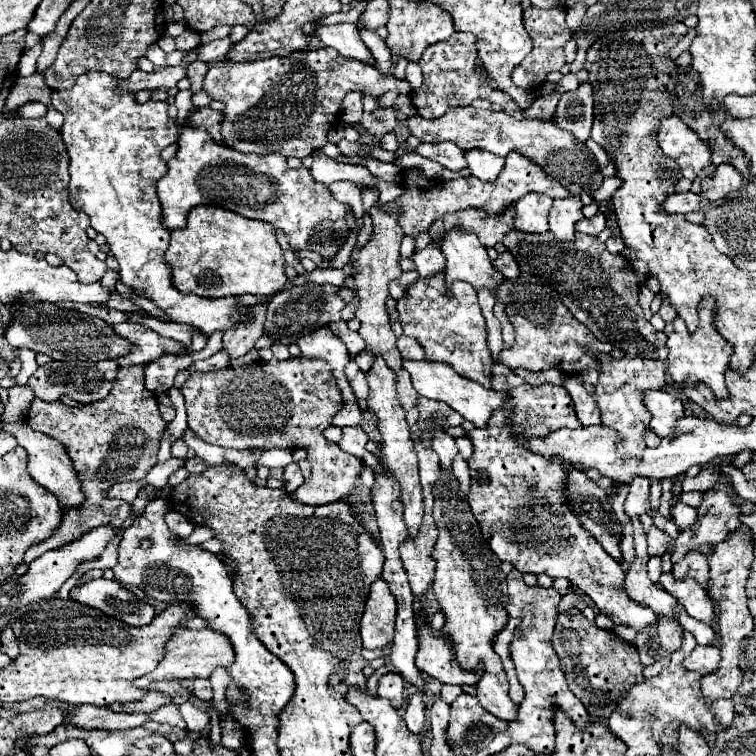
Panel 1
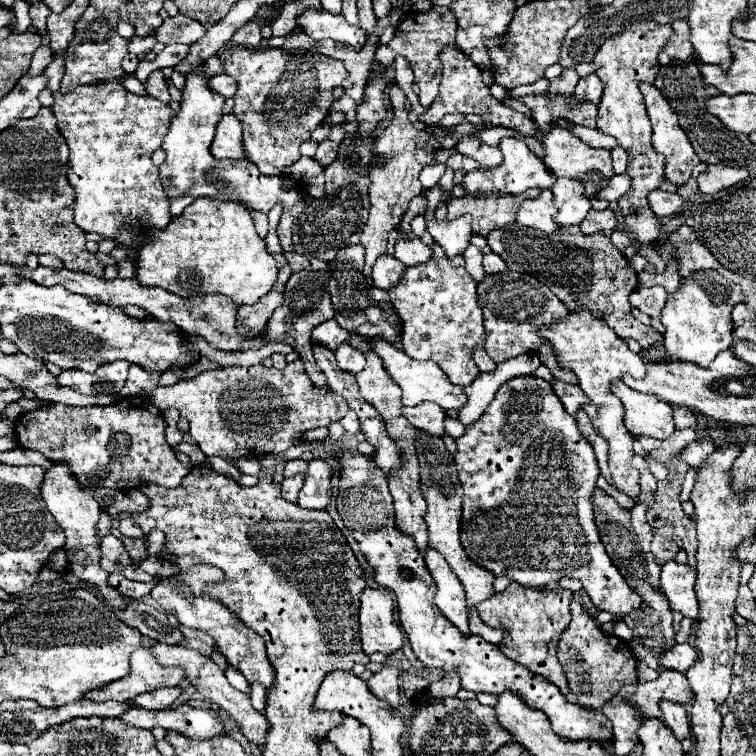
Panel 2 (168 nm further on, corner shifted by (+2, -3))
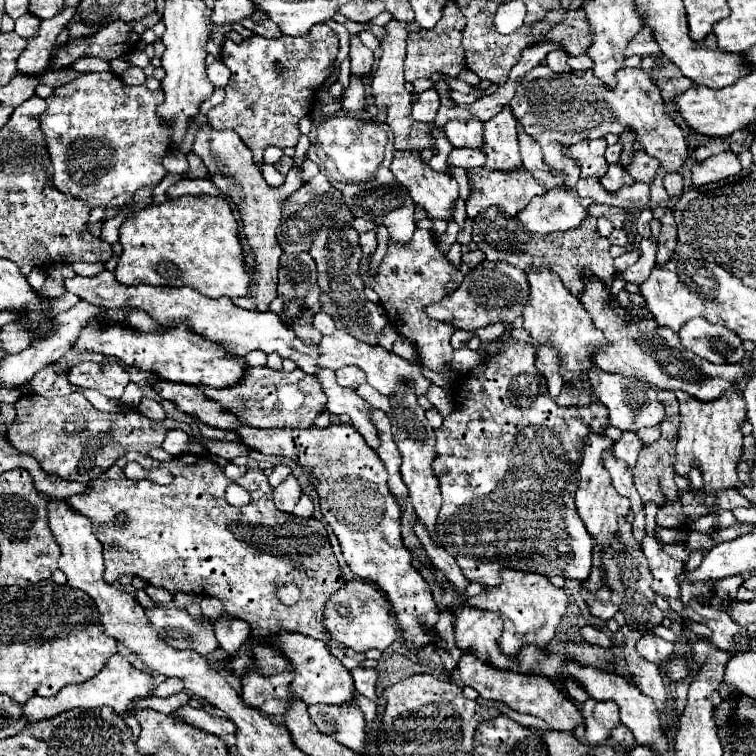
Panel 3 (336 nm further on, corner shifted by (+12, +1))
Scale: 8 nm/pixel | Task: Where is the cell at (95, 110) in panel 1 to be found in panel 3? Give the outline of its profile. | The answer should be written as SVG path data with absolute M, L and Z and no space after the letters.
M90 72L90 74L78 76L76 80L72 80L66 86L56 88L54 94L50 98L46 98L46 102L48 102L48 108L40 114L40 128L44 132L46 148L50 152L50 160L52 160L52 166L54 166L52 180L54 180L54 186L60 192L72 194L74 198L84 200L90 208L96 208L96 206L106 206L112 198L116 198L122 192L136 192L136 190L140 190L144 186L158 186L160 180L166 176L166 170L162 166L162 158L170 150L168 148L168 124L160 124L160 118L156 116L156 108L164 102L164 92L162 90L148 90L146 86L128 86L128 84L122 82L120 76L116 76L112 72Z

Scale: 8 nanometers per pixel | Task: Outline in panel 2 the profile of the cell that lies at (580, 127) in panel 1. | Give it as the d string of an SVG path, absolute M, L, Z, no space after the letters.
M595 73L586 76L586 78L580 78L580 82L578 82L576 90L574 90L574 98L578 102L598 104L600 96L602 96L602 82L598 80L598 76Z

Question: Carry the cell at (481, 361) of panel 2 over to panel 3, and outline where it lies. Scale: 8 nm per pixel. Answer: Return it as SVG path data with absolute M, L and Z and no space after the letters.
M456 330L456 332L454 332L454 336L450 338L450 344L452 344L452 348L454 348L454 350L458 350L458 348L466 348L470 338L472 338L472 334L470 334L470 332Z

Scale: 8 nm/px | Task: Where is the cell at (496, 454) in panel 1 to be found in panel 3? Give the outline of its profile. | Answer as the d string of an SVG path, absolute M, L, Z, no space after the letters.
M506 330L500 340L506 344L502 350L498 352L488 352L486 344L480 344L480 354L482 354L482 362L472 368L470 372L462 374L456 380L456 386L452 386L454 392L454 408L450 416L444 418L444 424L434 430L436 436L436 456L432 462L432 470L434 476L440 482L440 492L442 492L442 508L438 514L438 522L436 522L436 536L442 544L444 550L450 552L450 556L454 556L454 560L458 562L460 570L464 572L464 576L468 578L468 582L478 582L484 586L494 586L500 582L500 570L504 568L512 568L512 570L524 570L524 572L536 572L542 576L564 576L564 578L574 578L574 580L586 580L592 568L592 546L594 546L594 538L586 532L576 506L574 506L574 490L576 490L576 472L580 468L580 460L582 460L582 440L588 432L602 432L608 426L608 410L602 402L590 402L588 406L558 406L554 400L550 400L548 394L548 384L544 382L544 376L540 376L540 372L534 366L534 346L528 342L520 342L516 338L512 338L512 334Z

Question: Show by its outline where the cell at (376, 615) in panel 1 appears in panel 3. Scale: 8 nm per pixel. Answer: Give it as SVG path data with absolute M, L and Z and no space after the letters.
M350 580L334 592L324 608L324 626L336 642L342 642L354 652L366 652L370 648L386 650L398 638L398 626L390 614L390 604L372 584L364 580Z

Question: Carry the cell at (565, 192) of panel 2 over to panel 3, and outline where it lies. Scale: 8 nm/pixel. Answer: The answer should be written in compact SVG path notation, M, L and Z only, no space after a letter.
M536 66L524 74L518 84L510 108L518 122L524 126L524 132L528 132L528 136L540 144L544 162L568 176L564 184L568 188L576 186L580 178L580 166L570 156L564 156L564 148L586 138L602 138L608 132L634 132L636 140L644 144L646 154L658 158L662 168L668 172L678 172L678 168L684 166L688 158L688 146L682 130L666 114L660 90L652 84L650 76L642 68L622 68L618 70L616 80L618 82L614 88L592 86L572 72L556 74L548 66Z

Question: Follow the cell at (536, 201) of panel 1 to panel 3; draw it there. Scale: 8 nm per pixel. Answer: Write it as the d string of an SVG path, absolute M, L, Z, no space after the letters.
M554 188L542 196L534 196L530 204L518 212L518 220L526 230L538 234L552 234L558 230L576 228L588 218L588 206L594 200L580 198L574 188Z

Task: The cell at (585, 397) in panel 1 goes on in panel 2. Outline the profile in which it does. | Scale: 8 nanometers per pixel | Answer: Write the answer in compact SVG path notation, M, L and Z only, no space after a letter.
M556 380L556 382L552 384L552 388L554 388L554 392L558 392L558 398L562 400L566 412L572 414L572 416L576 416L578 410L586 404L586 396L584 396L584 392L580 390L580 386L572 386L572 384L566 384L566 382Z

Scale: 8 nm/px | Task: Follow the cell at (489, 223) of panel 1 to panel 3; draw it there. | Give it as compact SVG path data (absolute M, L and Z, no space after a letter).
M474 168L467 172L467 176L470 198L466 202L466 210L470 218L490 206L498 206L510 216L516 216L516 212L520 212L520 208L524 208L534 196L546 192L546 188L538 180L534 180L534 176L526 168L520 168L520 172L488 172L486 168Z

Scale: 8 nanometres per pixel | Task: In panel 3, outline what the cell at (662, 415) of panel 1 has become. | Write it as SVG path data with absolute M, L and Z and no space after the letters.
M592 364L592 368L588 368L588 376L592 382L592 388L598 396L600 402L604 402L604 406L610 412L610 424L620 428L620 430L640 430L646 426L656 426L662 422L664 418L664 406L658 402L656 398L656 388L652 388L652 384L636 380L634 376L620 376L620 374L608 374L604 370L600 370L596 364Z

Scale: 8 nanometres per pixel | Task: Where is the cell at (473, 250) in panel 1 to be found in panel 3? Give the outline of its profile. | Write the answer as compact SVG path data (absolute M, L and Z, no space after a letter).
M394 150L394 160L390 164L390 170L398 178L398 182L410 190L414 202L426 208L430 218L444 218L444 220L450 218L450 214L454 212L452 202L458 198L458 182L450 174L432 170L426 162L422 162L420 154L412 150Z

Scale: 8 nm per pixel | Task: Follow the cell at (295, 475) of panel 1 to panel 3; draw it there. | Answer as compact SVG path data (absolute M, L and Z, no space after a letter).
M288 476L286 482L282 482L274 490L272 500L274 500L274 506L278 510L292 514L292 510L294 510L294 506L296 506L296 502L298 502L300 496L302 496L302 492L300 492L300 486L298 486L298 480L294 476Z

